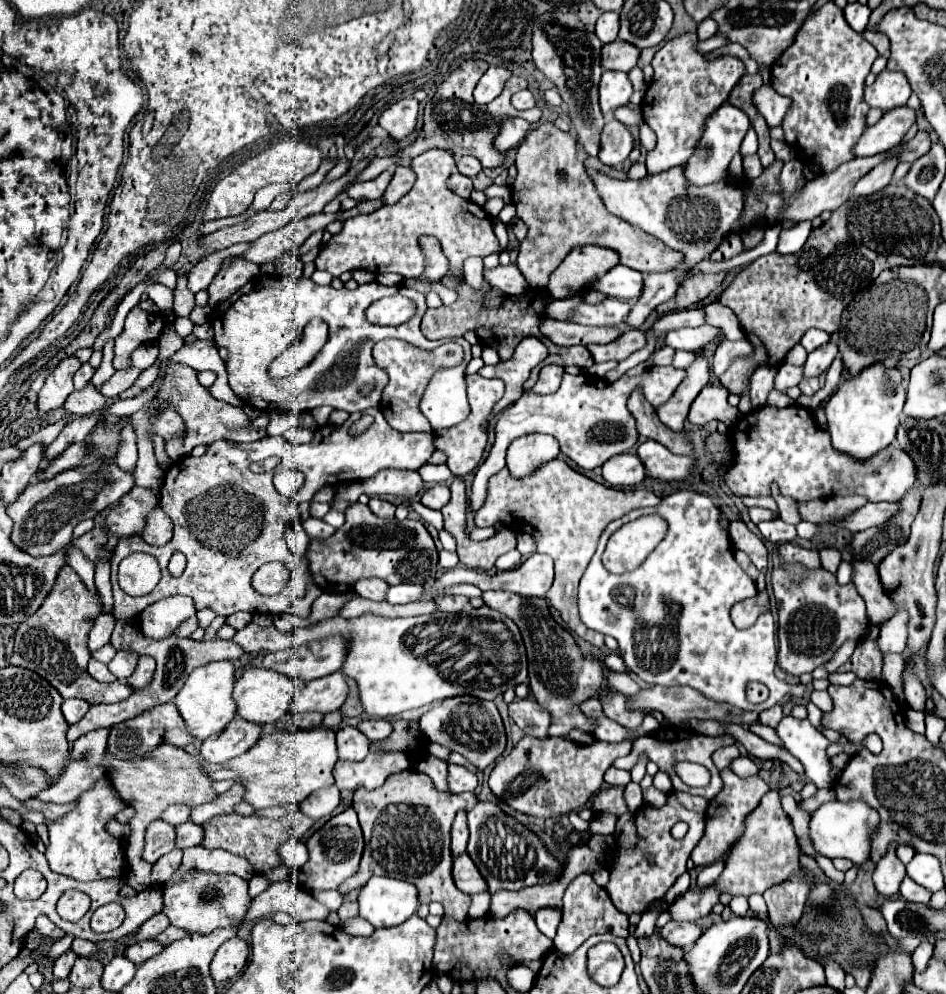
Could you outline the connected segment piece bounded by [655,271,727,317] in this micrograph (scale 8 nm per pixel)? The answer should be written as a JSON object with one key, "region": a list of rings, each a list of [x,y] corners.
{"region":[[[721,271],[721,273],[699,273],[697,277],[687,279],[673,299],[669,299],[667,303],[661,303],[655,309],[657,315],[663,317],[667,313],[681,311],[693,303],[701,303],[705,297],[709,297],[723,283],[725,275],[727,275],[725,271]]]}

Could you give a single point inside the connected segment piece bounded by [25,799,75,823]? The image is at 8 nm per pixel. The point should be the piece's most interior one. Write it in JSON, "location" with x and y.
{"location":[52,811]}

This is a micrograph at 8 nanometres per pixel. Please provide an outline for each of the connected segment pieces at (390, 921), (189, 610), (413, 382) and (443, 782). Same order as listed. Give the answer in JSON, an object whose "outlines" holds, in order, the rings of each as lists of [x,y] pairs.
{"outlines":[[[[371,877],[359,893],[359,915],[373,927],[393,927],[407,921],[419,909],[419,893],[413,883],[391,877]]],[[[171,595],[167,599],[159,599],[157,603],[143,609],[134,621],[145,637],[151,639],[167,639],[175,633],[175,629],[197,613],[195,603],[185,595]]],[[[385,339],[373,347],[373,359],[389,375],[389,383],[383,389],[383,403],[381,403],[387,423],[397,431],[431,433],[433,429],[431,429],[429,421],[419,411],[419,399],[437,367],[453,367],[463,361],[461,345],[449,341],[449,343],[443,343],[441,347],[437,347],[435,351],[423,351],[423,349],[417,349],[405,341],[399,341],[399,339]]],[[[427,755],[425,763],[423,763],[423,759],[419,759],[415,763],[415,769],[419,769],[421,773],[427,773],[433,779],[437,791],[447,791],[447,765],[441,759]]]]}

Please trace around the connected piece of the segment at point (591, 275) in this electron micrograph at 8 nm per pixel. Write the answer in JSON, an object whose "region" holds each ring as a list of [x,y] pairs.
{"region":[[[595,245],[575,247],[551,273],[547,289],[555,299],[565,299],[567,295],[587,287],[587,283],[601,279],[615,265],[619,265],[617,251]]]}

